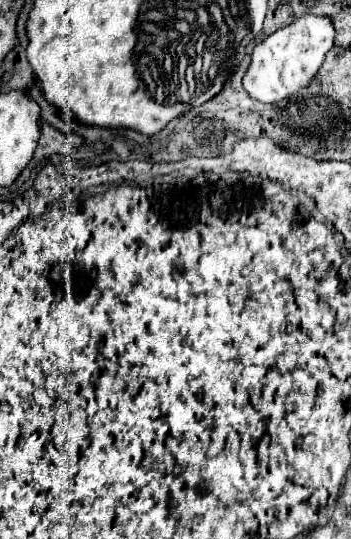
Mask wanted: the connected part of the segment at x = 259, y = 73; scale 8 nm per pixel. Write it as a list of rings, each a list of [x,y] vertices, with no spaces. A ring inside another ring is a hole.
[[[303,16],[279,28],[255,46],[251,54],[251,64],[243,78],[245,90],[251,98],[267,104],[295,94],[301,86],[307,86],[313,80],[325,60],[325,54],[331,50],[333,40],[335,28],[333,22],[325,16]]]

